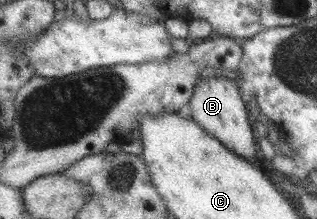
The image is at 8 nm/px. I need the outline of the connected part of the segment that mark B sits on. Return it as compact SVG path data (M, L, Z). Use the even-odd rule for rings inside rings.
M220 75L206 79L198 77L187 106L187 116L202 127L202 130L206 131L208 135L212 135L222 147L232 150L249 161L257 162L255 160L255 139L244 105L234 81L220 77Z

